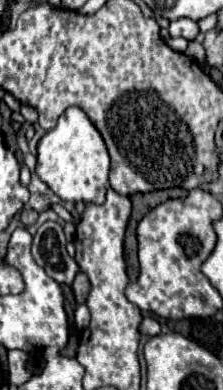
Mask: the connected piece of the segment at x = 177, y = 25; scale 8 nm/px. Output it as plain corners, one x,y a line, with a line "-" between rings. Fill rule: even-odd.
179,18
179,20
173,20
169,24
169,34
173,38
175,36
183,36
187,40
193,40
199,34
199,28
197,28
195,20
191,20
191,18

